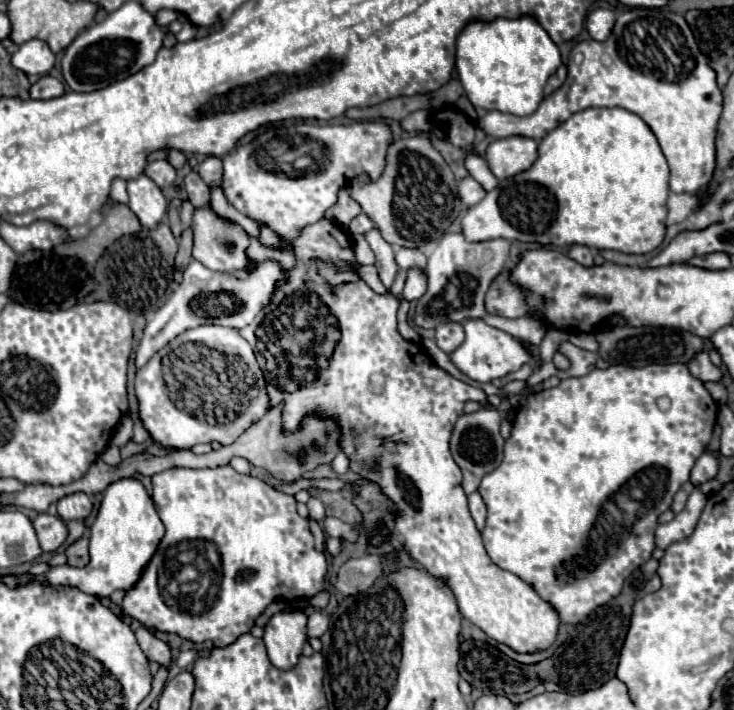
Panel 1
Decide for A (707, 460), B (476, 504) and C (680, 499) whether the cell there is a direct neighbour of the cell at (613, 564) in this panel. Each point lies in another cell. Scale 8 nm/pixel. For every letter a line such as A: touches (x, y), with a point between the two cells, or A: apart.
A: touches (694, 465)
B: touches (485, 509)
C: touches (676, 493)

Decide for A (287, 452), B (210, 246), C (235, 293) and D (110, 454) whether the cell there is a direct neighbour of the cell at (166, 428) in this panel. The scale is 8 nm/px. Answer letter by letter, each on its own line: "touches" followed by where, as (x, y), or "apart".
A: touches (243, 432)
B: apart
C: touches (184, 331)
D: apart

